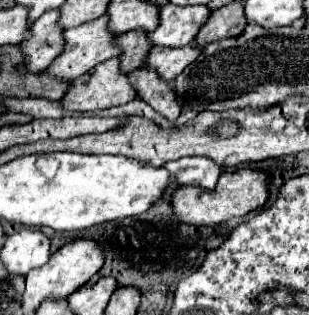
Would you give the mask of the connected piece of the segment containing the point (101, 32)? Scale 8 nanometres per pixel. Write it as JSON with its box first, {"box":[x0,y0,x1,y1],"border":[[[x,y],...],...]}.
{"box":[46,16,120,82],"border":[[[102,16],[64,30],[64,52],[58,54],[46,70],[50,70],[54,78],[66,78],[66,82],[72,82],[74,78],[90,72],[96,64],[118,56],[120,52],[112,46],[112,34],[108,32],[106,22],[108,18]]]}

